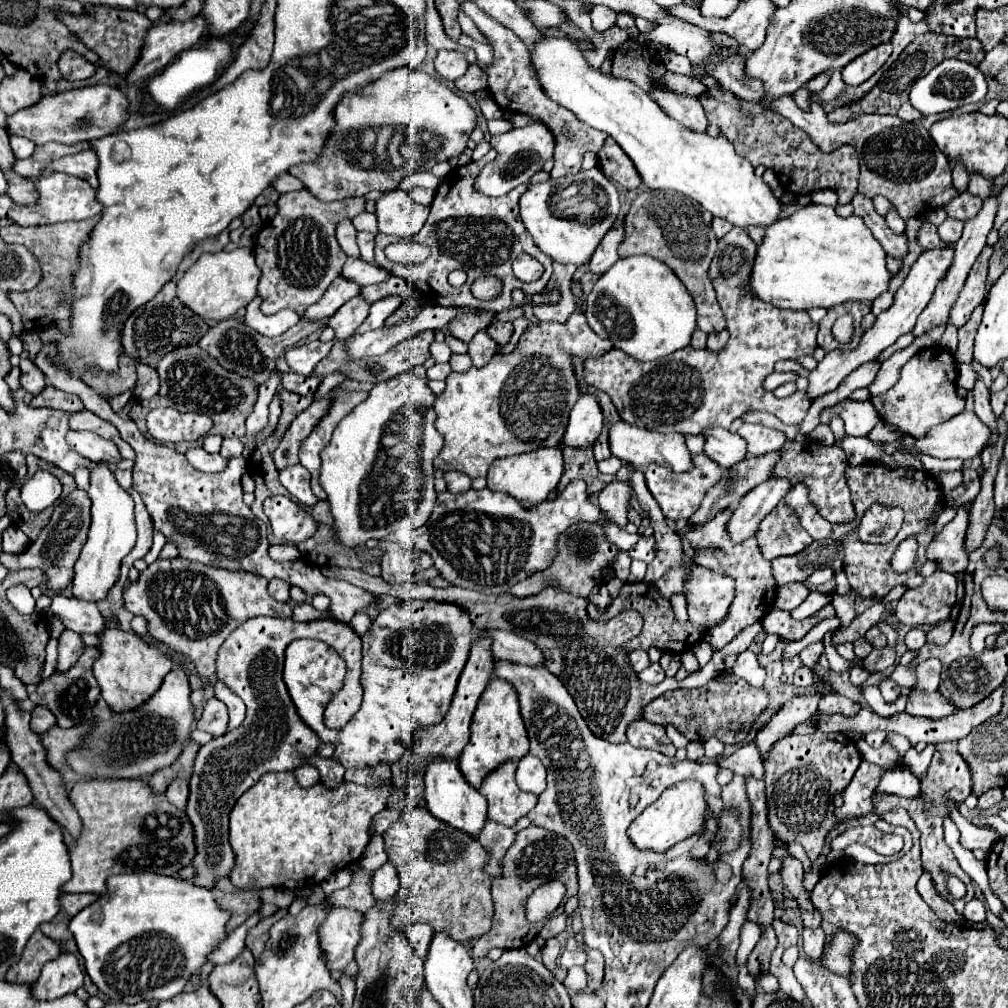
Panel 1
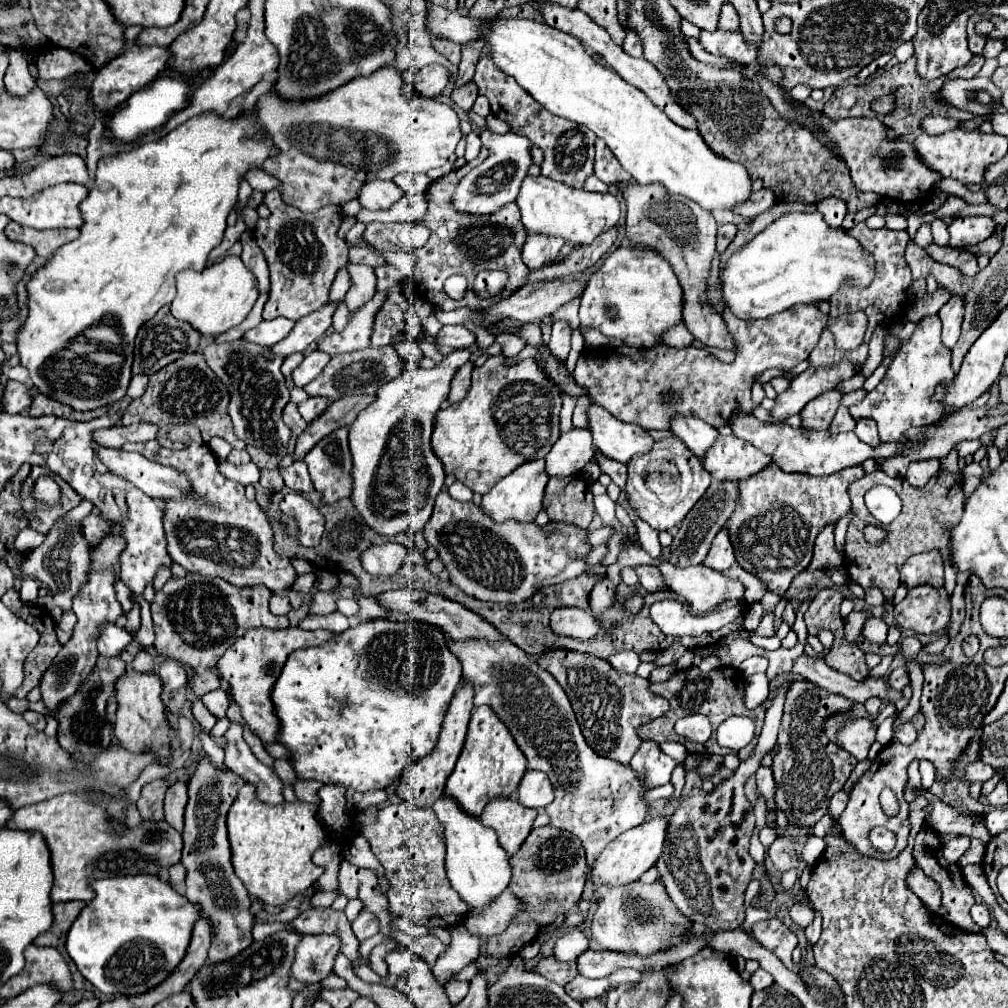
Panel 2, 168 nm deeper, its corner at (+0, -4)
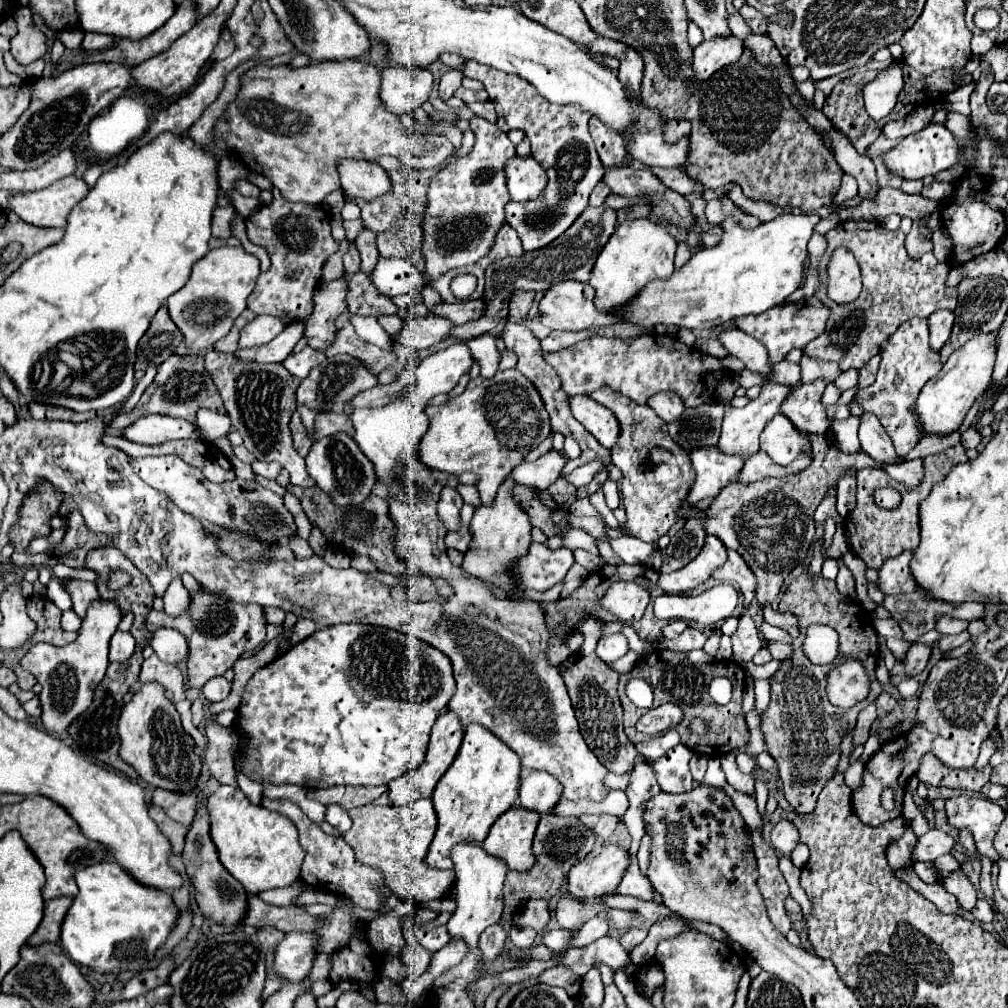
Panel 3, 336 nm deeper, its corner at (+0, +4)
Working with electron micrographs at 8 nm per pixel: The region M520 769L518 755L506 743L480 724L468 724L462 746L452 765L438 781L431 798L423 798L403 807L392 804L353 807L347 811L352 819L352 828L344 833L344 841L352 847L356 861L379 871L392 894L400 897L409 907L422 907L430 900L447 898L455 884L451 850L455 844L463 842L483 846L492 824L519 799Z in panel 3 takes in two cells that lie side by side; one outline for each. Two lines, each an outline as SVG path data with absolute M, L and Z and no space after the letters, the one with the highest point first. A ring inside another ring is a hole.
M468 724L460 750L431 796L437 828L424 857L428 867L453 870L451 850L455 844L469 842L483 846L492 824L519 799L520 769L518 755L506 743L482 725Z
M423 798L410 805L367 804L347 811L352 828L344 833L344 841L352 847L356 861L376 869L384 884L409 907L423 906L430 900L444 899L454 889L454 870L428 867L424 861L437 828L437 815L431 798Z

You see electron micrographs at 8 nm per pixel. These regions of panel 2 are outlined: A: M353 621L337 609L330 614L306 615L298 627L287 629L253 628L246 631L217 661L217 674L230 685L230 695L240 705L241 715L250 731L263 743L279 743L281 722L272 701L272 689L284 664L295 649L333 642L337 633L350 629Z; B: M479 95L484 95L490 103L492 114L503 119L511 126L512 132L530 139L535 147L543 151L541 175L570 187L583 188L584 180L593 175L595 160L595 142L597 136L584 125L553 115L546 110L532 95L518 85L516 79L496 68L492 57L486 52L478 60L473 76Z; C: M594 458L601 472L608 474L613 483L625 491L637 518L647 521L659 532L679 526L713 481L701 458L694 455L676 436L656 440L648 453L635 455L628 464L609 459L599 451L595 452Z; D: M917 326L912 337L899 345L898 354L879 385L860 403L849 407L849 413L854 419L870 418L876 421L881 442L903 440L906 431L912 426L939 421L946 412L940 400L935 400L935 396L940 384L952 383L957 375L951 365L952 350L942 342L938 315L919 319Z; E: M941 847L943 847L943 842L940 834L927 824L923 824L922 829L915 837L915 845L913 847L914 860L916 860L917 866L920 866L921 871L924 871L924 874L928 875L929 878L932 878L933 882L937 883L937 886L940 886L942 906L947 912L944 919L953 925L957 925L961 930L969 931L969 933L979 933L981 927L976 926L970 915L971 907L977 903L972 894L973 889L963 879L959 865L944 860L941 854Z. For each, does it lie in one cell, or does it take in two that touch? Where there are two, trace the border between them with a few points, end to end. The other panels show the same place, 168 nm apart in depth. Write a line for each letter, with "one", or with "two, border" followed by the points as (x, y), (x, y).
A: two, border (298, 628), (310, 630), (325, 628), (336, 633)
B: one
C: two, border (627, 464), (627, 481), (624, 484), (624, 490)
D: one
E: one

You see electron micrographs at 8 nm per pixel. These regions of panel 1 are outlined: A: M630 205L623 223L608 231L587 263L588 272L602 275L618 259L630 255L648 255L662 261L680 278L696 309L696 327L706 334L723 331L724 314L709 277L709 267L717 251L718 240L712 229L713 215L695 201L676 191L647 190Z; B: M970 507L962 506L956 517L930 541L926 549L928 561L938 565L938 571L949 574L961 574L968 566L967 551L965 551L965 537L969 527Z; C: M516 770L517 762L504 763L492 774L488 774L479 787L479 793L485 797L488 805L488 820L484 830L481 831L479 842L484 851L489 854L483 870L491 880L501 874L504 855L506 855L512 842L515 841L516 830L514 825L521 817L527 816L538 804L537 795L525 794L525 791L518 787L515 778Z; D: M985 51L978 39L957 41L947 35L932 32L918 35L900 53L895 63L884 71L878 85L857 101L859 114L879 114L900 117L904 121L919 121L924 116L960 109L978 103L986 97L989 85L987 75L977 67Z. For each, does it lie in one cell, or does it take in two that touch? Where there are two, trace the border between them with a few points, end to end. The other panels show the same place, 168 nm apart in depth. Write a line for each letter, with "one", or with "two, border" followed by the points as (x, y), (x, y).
A: two, border (622, 223), (623, 234), (617, 246), (617, 253), (620, 258)
B: one
C: two, border (488, 820), (491, 819), (502, 825), (514, 828)
D: two, border (976, 66), (947, 57), (921, 76), (909, 90), (908, 97), (909, 102), (925, 115)

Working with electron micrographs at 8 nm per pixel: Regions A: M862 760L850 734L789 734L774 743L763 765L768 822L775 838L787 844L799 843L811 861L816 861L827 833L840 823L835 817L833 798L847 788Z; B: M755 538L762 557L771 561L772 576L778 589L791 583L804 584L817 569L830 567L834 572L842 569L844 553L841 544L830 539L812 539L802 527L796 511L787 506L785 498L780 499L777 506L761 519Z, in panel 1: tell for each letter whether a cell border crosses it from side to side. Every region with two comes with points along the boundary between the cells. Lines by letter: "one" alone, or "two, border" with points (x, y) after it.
A: one
B: two, border (815, 540), (799, 553), (777, 556), (771, 561)

